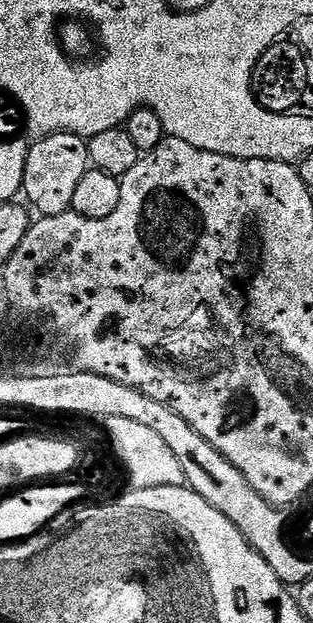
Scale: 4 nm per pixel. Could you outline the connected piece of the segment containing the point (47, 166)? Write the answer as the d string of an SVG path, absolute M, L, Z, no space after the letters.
M52 134L43 140L35 140L26 149L22 179L22 192L27 200L25 203L35 213L38 211L39 217L71 211L72 197L76 195L80 178L84 178L91 167L89 143L76 134Z

